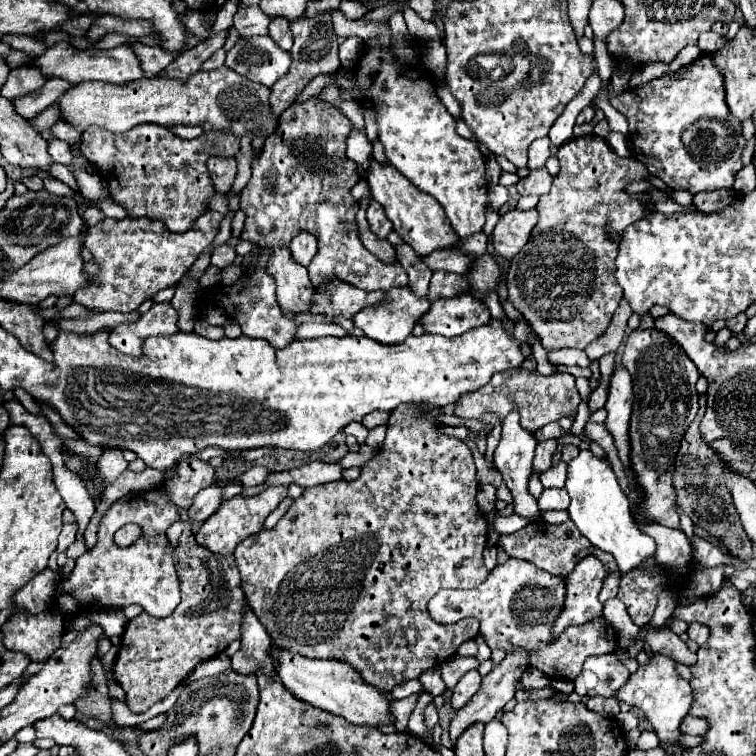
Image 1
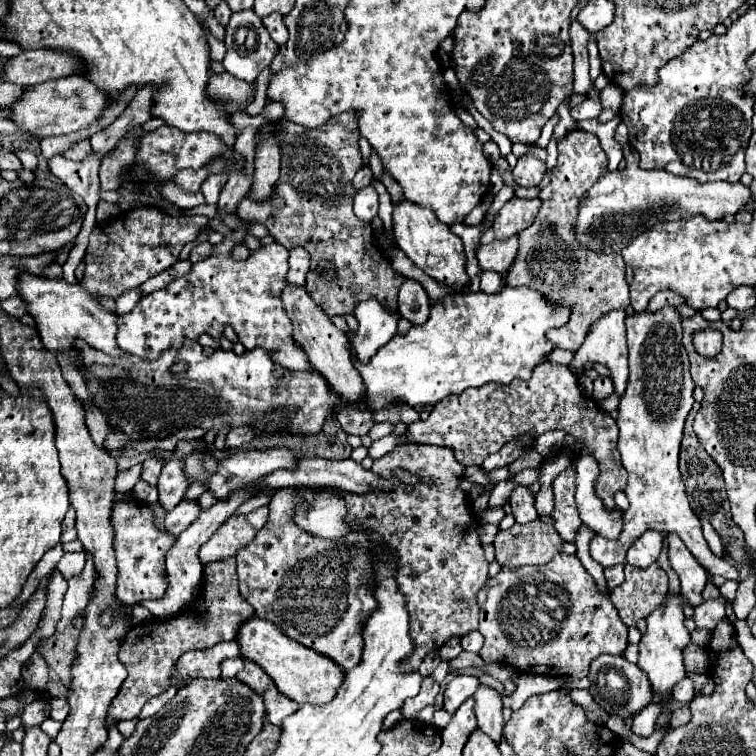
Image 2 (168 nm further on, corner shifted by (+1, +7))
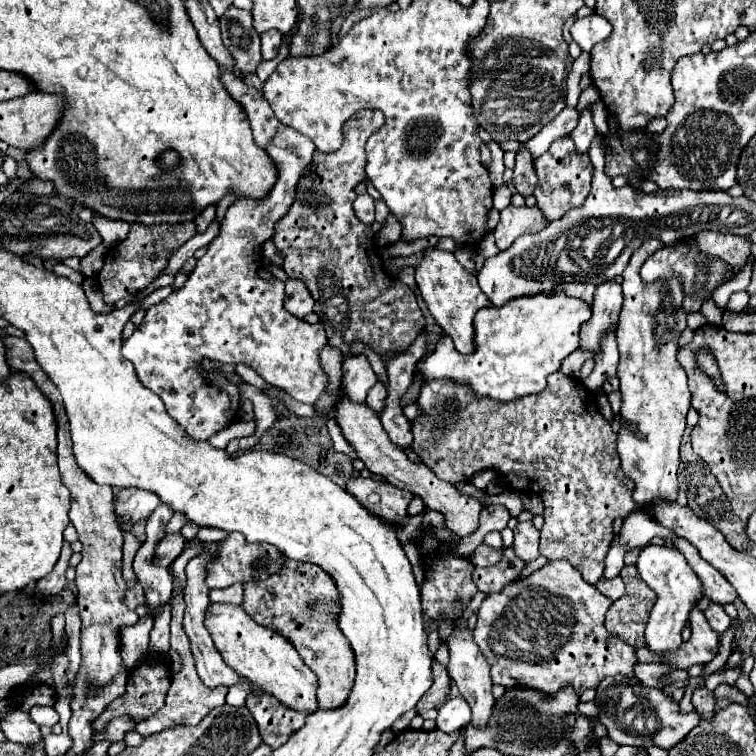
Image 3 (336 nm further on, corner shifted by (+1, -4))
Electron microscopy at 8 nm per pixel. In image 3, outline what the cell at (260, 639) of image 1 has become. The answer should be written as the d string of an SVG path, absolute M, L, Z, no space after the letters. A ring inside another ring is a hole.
M261 692L261 694L249 694L247 696L247 708L251 710L259 734L265 744L271 748L279 748L295 730L299 730L305 724L307 712L297 712L291 708L285 708L279 700L273 696Z

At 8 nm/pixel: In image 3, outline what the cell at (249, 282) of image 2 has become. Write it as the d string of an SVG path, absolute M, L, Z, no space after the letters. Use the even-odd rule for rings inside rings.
M219 68L219 72L227 92L245 108L257 146L273 158L277 182L265 198L239 198L229 206L225 218L231 216L233 220L223 218L219 236L209 244L205 256L197 260L197 268L189 274L187 282L163 302L151 306L141 326L123 342L123 356L133 362L139 380L165 402L167 412L193 440L209 440L237 418L229 414L227 392L217 392L217 388L203 384L203 378L195 370L203 358L221 364L245 362L265 382L283 388L291 398L305 404L315 404L327 388L327 374L319 364L319 350L327 344L325 330L321 324L309 324L287 312L283 308L285 282L279 278L259 278L259 264L255 264L261 258L263 242L275 232L275 222L289 210L295 186L311 166L309 160L315 144L281 124L261 90L249 88L227 68Z

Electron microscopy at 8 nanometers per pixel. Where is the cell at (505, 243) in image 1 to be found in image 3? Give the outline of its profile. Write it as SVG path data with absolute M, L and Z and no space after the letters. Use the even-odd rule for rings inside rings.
M509 204L505 210L501 210L501 220L495 228L495 240L499 250L507 250L515 238L531 232L539 232L547 226L547 220L543 218L541 210L537 206L529 208L517 208Z

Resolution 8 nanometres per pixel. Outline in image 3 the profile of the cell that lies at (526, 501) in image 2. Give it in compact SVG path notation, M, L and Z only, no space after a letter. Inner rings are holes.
M519 522L513 532L515 532L513 542L515 554L525 562L535 560L539 556L539 530L533 526L533 522Z

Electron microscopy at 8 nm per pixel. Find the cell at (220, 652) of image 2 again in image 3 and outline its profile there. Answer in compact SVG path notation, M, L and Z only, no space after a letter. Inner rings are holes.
M177 592L173 594L173 620L171 620L171 650L175 650L181 658L181 668L179 672L173 674L173 682L171 682L171 688L167 692L167 698L165 698L165 706L149 716L147 720L143 720L143 724L139 722L135 726L135 730L141 734L141 736L149 736L153 732L161 732L163 728L169 728L169 726L175 726L175 724L199 724L201 718L215 706L221 706L225 704L225 694L227 694L227 688L213 688L213 692L209 692L209 688L205 688L201 684L201 678L197 676L197 670L193 668L193 654L189 652L189 638L185 636L185 630L181 628L181 620L183 620L183 594Z

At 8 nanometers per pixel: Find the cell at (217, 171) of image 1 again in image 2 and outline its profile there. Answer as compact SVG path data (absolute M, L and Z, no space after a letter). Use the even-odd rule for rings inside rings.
M213 175L213 177L209 177L205 181L205 185L203 185L205 203L209 203L209 205L215 205L217 203L217 197L219 197L225 181L227 181L227 175Z

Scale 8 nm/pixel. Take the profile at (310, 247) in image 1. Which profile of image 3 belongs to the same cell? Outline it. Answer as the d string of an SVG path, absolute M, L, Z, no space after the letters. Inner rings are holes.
M289 278L285 282L285 308L297 318L305 318L313 312L313 298L305 284L297 278Z

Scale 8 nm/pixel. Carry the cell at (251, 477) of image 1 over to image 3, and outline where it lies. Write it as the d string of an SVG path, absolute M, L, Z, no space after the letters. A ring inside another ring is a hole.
M175 513L165 528L166 535L173 532L179 532L186 523L187 518L184 514Z

